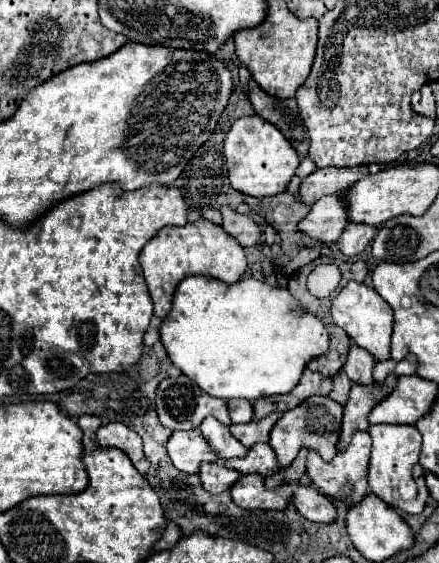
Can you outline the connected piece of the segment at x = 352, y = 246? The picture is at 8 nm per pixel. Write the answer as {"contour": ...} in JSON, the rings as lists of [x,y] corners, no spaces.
{"contour":[[[349,223],[343,231],[343,235],[339,237],[337,245],[345,255],[357,255],[361,253],[375,237],[377,227],[367,225],[367,223]]]}

